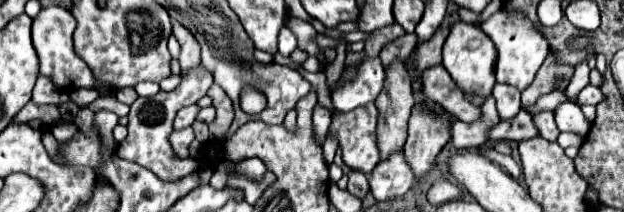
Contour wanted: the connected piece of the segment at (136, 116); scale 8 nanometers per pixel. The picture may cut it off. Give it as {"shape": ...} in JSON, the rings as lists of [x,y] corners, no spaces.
{"shape":[[[198,66],[190,70],[188,76],[182,78],[182,84],[174,92],[158,92],[156,96],[150,96],[150,98],[138,98],[130,106],[128,136],[124,142],[118,144],[118,156],[152,170],[160,180],[166,180],[166,182],[182,180],[188,174],[196,172],[200,168],[200,162],[194,158],[178,158],[172,150],[170,134],[172,134],[172,122],[176,112],[188,104],[196,104],[208,92],[210,84],[212,84],[212,74],[206,68]]]}

